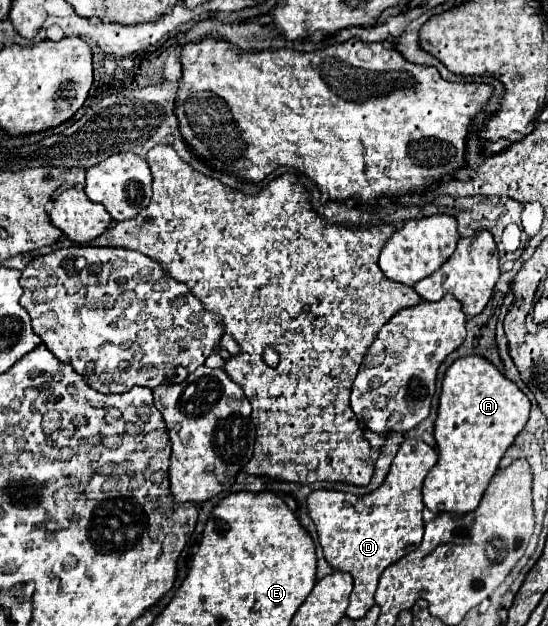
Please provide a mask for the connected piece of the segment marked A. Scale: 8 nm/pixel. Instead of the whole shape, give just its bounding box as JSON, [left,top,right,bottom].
[423,356,531,514]

